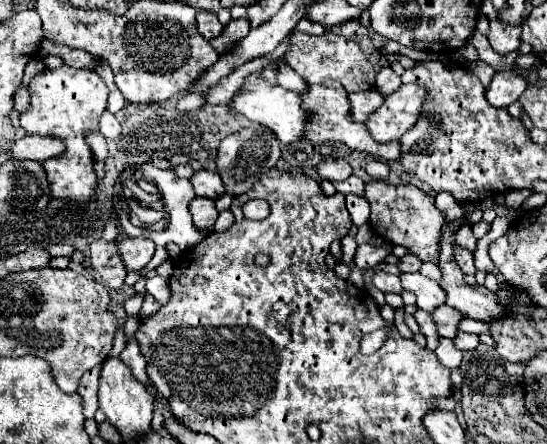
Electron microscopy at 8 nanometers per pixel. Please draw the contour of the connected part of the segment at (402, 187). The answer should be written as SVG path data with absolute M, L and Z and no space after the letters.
M370 180L364 188L364 198L370 202L370 228L390 244L404 246L410 254L418 256L422 262L438 264L440 256L440 236L446 222L446 214L434 206L434 198L416 188L414 184L388 184L384 180Z

